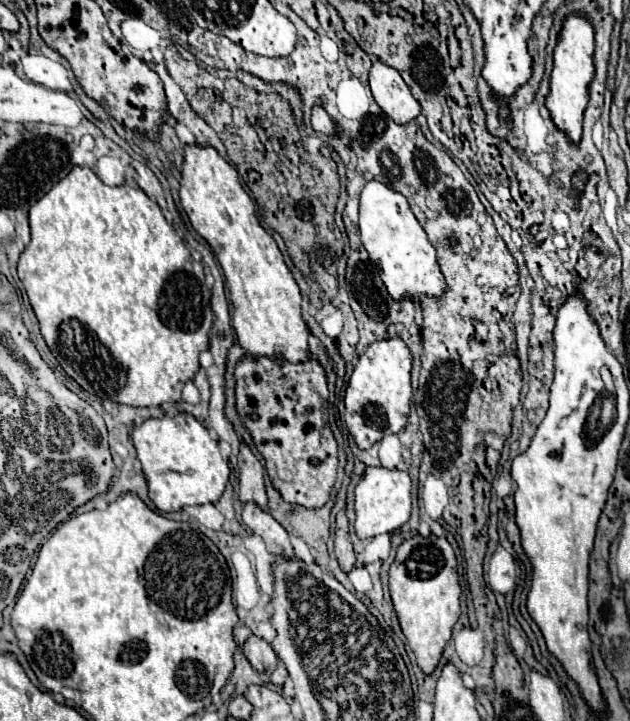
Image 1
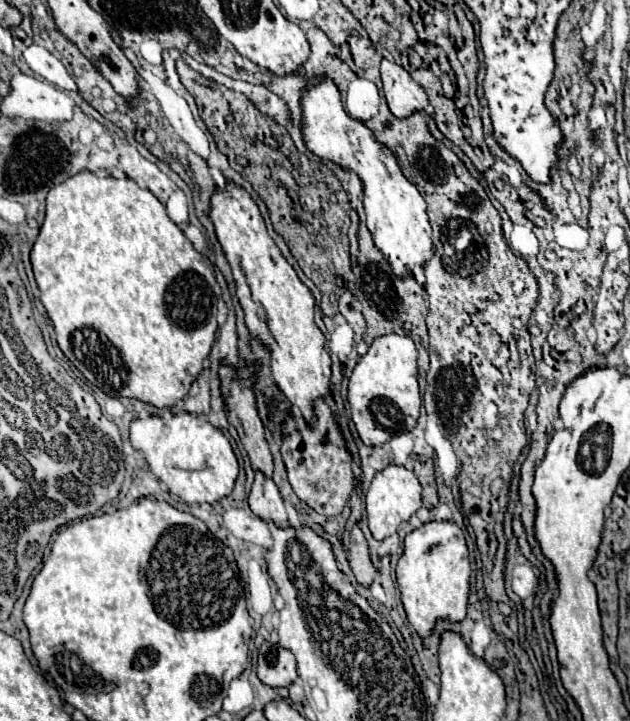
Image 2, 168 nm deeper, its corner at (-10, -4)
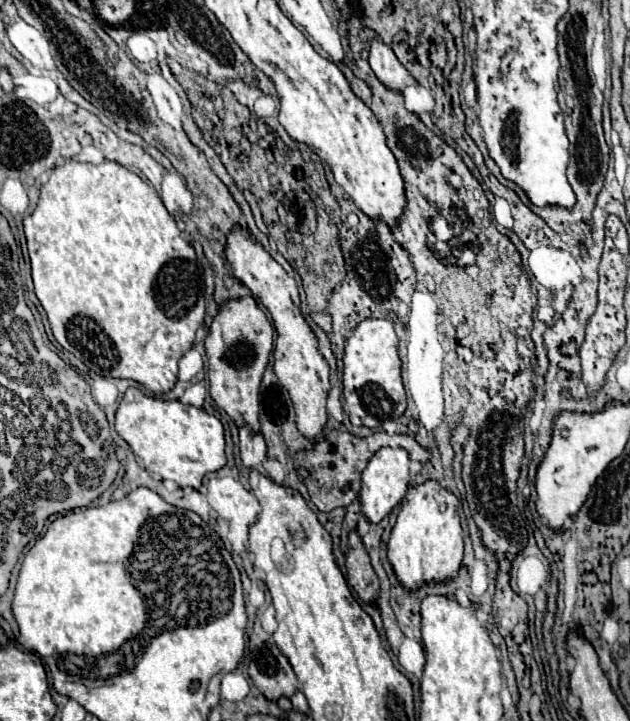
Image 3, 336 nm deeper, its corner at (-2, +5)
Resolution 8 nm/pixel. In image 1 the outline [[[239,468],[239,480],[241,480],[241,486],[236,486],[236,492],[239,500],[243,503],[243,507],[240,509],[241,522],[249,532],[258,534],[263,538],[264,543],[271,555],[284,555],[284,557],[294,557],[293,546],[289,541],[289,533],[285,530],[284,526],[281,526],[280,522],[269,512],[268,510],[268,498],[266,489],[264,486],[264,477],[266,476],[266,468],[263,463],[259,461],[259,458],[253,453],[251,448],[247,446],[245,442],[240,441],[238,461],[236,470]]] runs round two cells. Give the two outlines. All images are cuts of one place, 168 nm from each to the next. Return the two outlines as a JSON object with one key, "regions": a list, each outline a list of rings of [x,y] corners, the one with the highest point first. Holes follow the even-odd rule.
{"regions":[[[[240,441],[236,470],[239,468],[241,486],[236,486],[239,500],[255,502],[268,509],[268,498],[264,486],[266,468],[245,442]]],[[[242,502],[240,509],[241,522],[249,532],[258,534],[263,538],[264,543],[271,555],[284,555],[294,557],[293,546],[289,541],[289,533],[281,526],[280,522],[269,512],[268,509],[259,506],[255,502]]]]}

